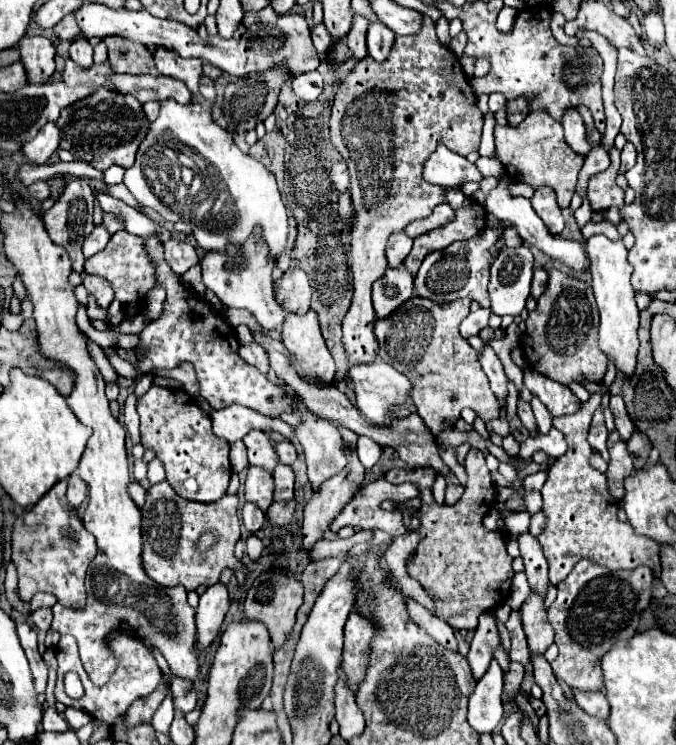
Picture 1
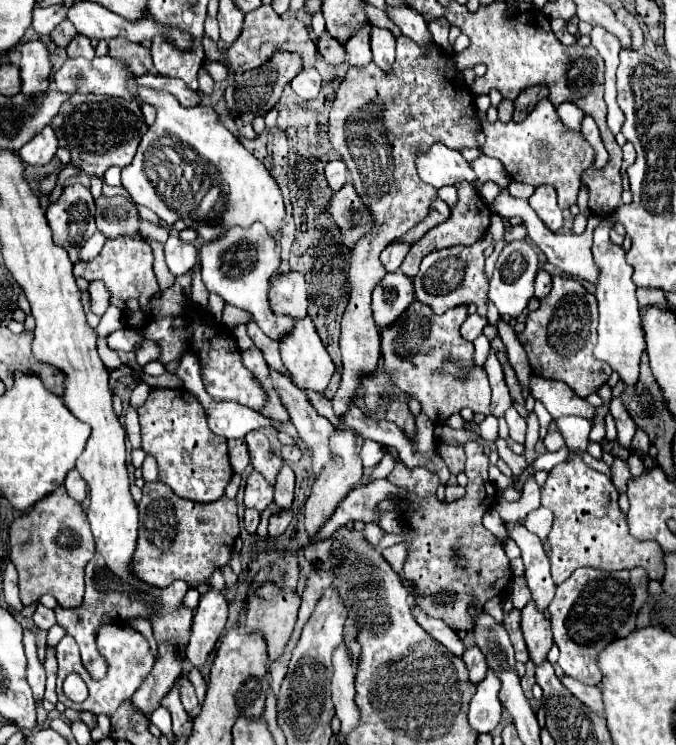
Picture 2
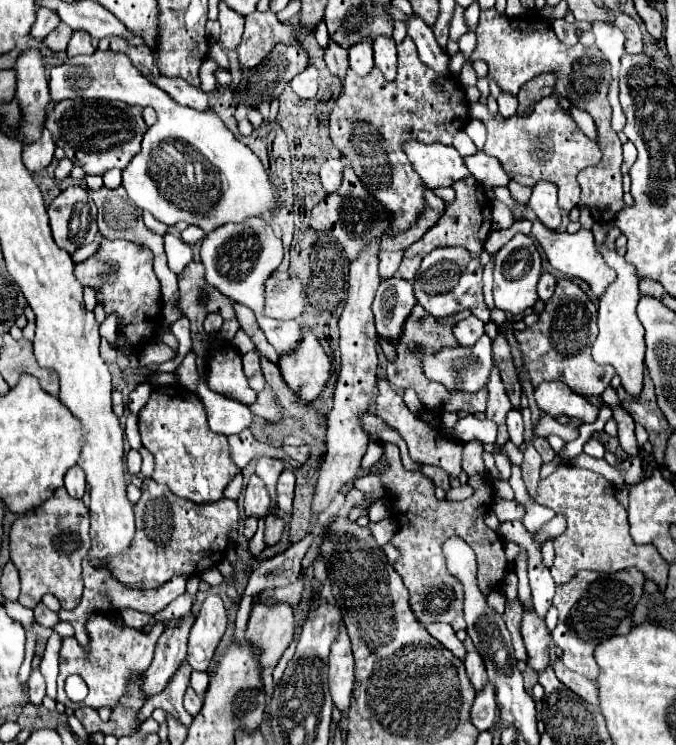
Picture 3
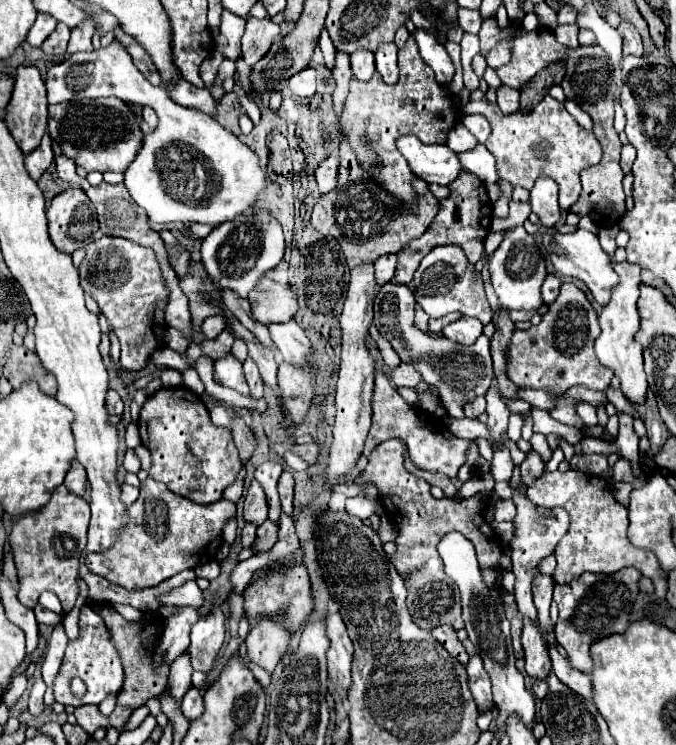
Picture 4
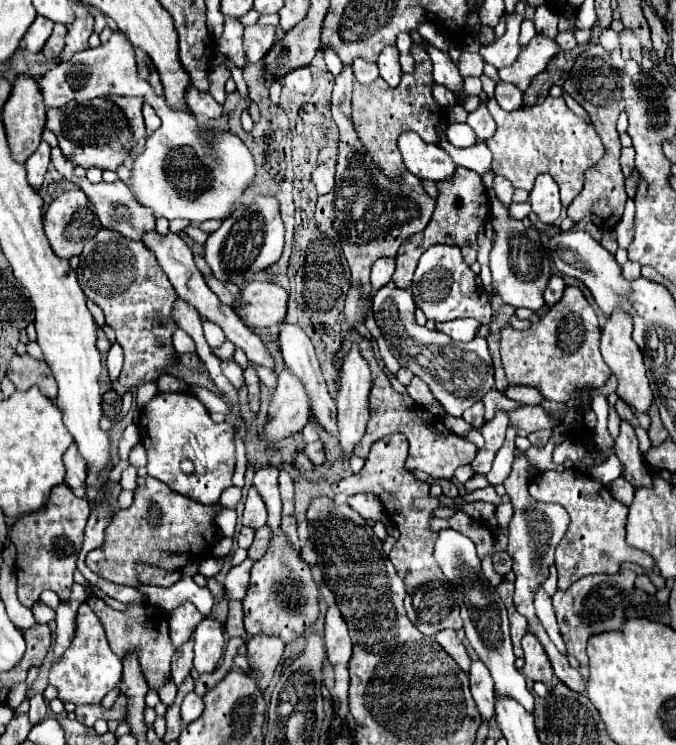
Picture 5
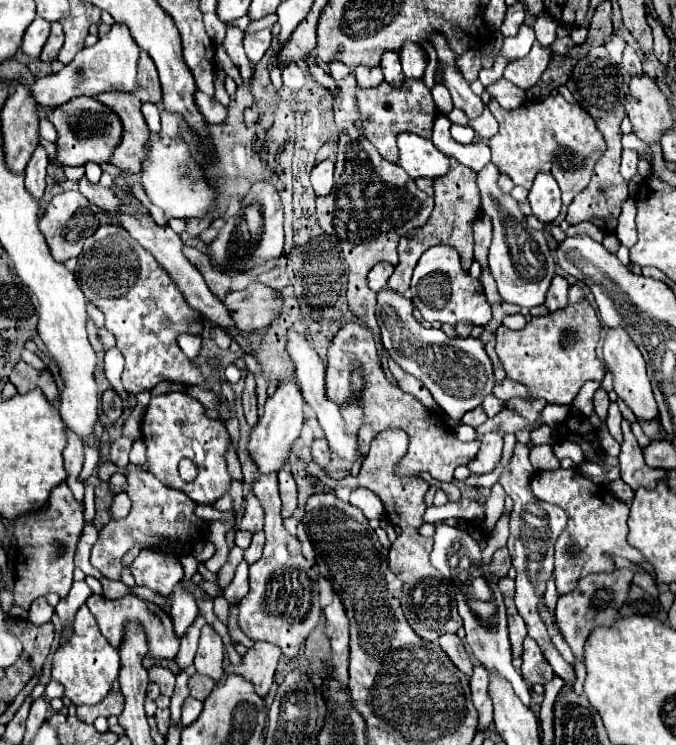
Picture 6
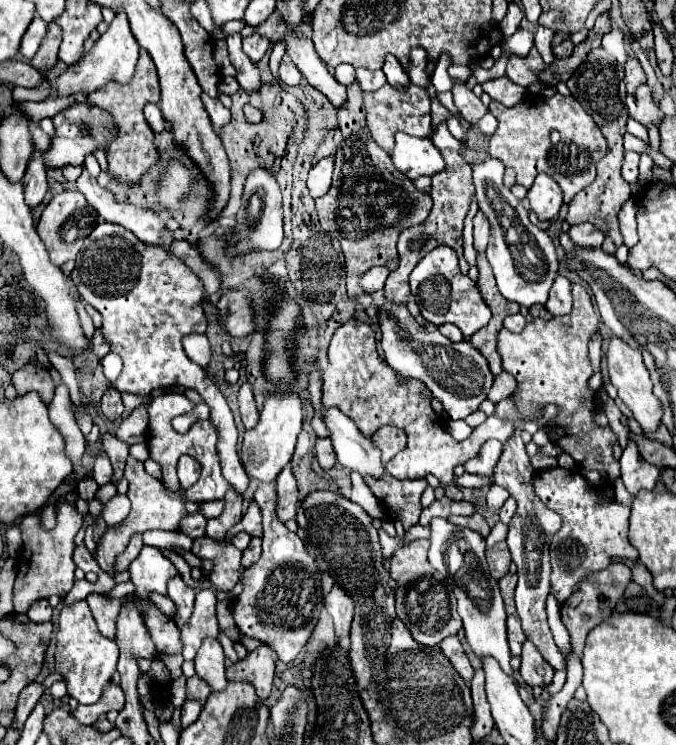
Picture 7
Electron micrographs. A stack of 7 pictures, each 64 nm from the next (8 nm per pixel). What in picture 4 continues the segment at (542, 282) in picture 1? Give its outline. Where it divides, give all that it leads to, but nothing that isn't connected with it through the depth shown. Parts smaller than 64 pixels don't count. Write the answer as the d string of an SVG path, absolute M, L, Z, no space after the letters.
M548 274L544 284L542 284L542 298L544 298L544 304L552 304L552 300L556 300L558 296L558 290L560 290L560 280L554 276L554 274Z

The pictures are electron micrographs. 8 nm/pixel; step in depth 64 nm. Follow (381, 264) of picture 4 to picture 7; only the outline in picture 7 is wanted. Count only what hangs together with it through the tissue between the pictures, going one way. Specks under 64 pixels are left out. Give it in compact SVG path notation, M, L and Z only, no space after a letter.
M374 266L374 268L370 268L370 270L362 276L362 288L364 288L366 292L370 292L370 294L382 290L388 274L390 274L390 270L388 270L386 266Z

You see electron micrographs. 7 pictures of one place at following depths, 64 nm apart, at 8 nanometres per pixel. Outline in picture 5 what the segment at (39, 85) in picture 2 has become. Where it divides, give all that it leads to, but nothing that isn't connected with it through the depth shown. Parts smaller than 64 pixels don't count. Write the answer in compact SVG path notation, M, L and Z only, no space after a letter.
M18 74L12 94L10 94L8 102L4 104L2 122L8 132L8 142L12 144L12 154L16 156L16 160L20 160L20 164L24 164L28 160L28 156L34 154L34 150L38 148L44 126L46 126L46 104L44 104L44 96L38 86L38 80L34 76Z

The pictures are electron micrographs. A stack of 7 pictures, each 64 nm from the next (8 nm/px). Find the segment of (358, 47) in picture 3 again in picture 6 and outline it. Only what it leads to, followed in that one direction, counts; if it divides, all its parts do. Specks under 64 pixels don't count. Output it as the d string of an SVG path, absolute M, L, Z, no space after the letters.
M356 66L356 68L354 68L354 76L356 76L360 88L370 88L370 86L376 86L376 84L380 84L380 82L384 80L382 70L380 70L378 66L374 66L374 68Z

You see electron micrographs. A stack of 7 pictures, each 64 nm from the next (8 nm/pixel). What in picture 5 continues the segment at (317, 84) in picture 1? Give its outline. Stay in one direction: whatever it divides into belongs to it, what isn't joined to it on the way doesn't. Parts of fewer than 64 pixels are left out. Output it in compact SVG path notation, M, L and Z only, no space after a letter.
M304 66L304 68L284 76L284 86L292 92L298 92L298 94L310 92L312 90L312 72L310 72L310 68Z

